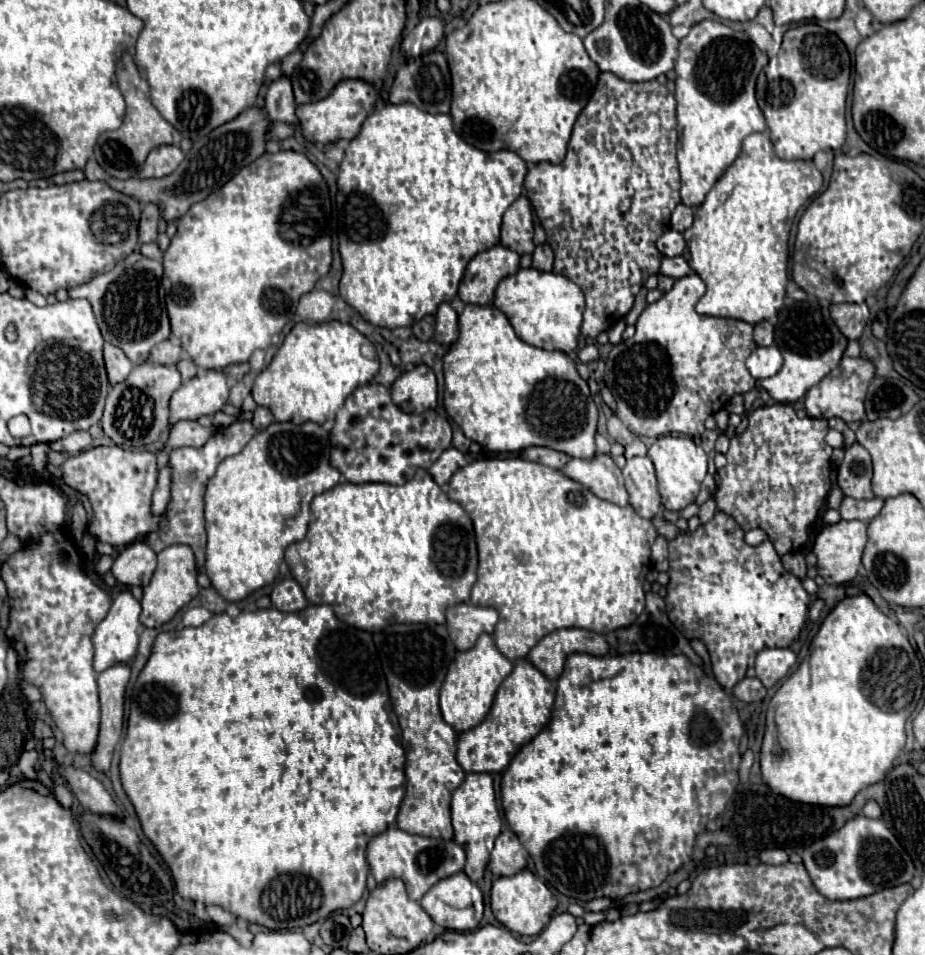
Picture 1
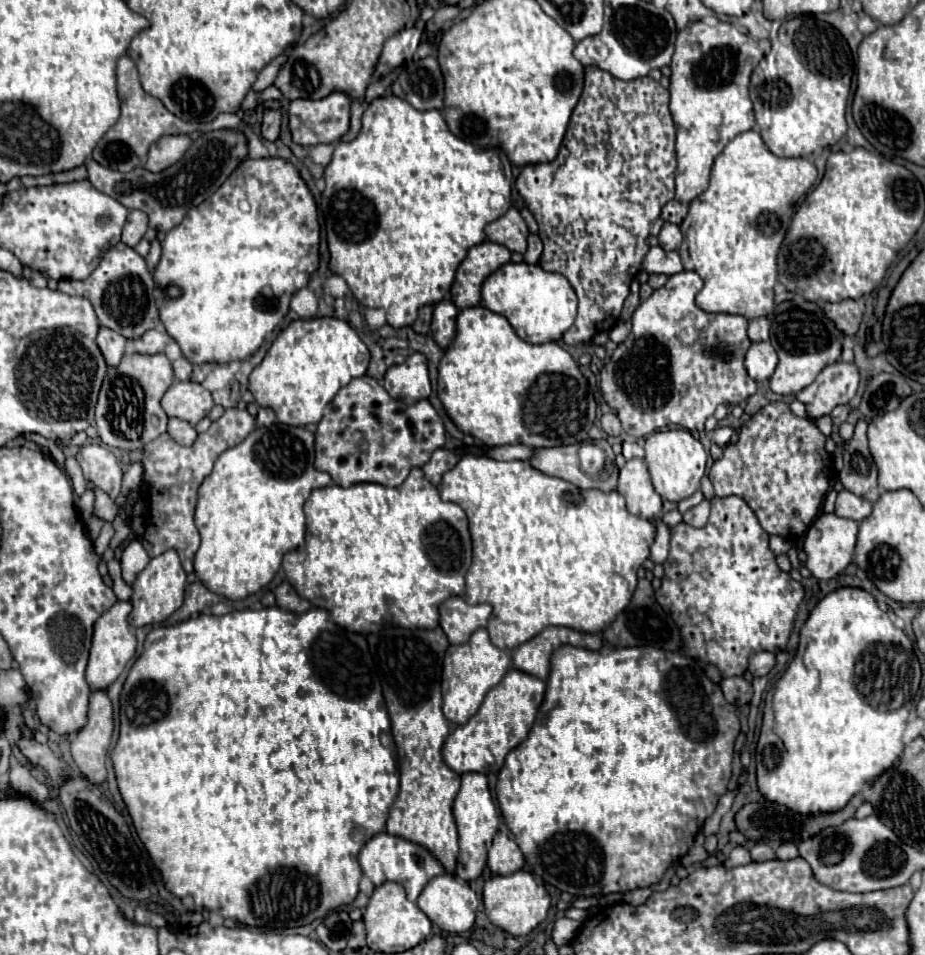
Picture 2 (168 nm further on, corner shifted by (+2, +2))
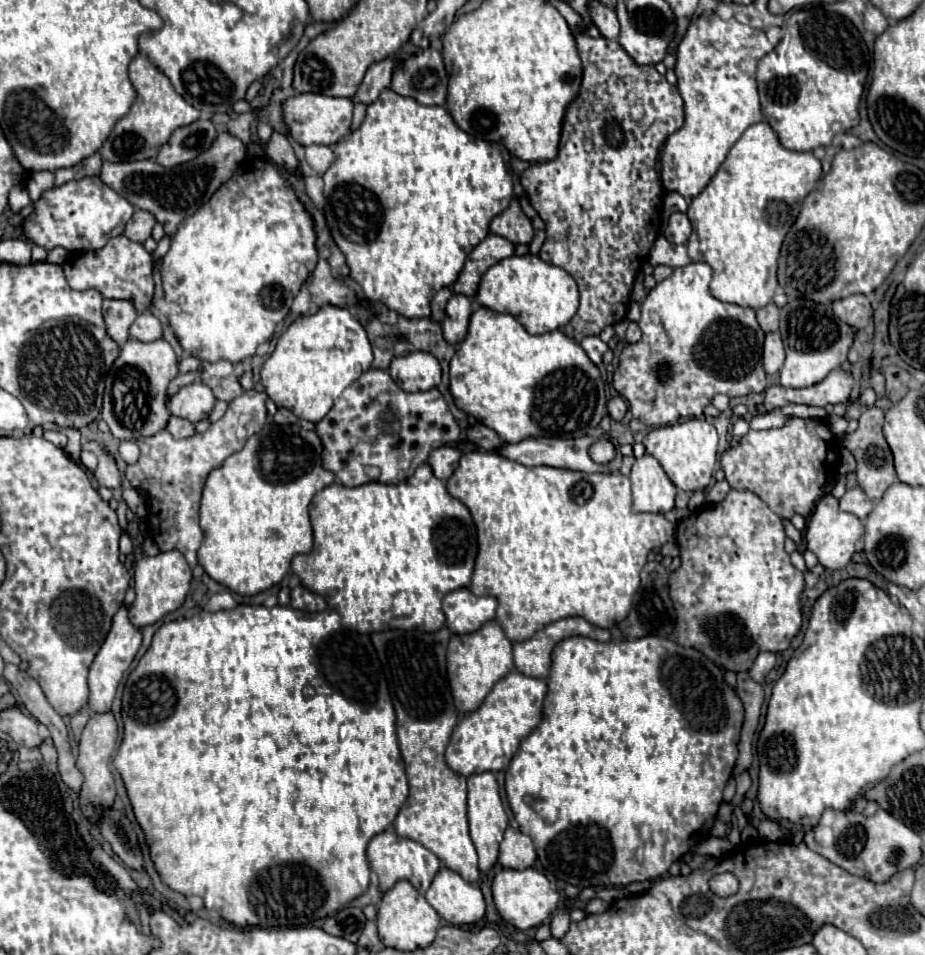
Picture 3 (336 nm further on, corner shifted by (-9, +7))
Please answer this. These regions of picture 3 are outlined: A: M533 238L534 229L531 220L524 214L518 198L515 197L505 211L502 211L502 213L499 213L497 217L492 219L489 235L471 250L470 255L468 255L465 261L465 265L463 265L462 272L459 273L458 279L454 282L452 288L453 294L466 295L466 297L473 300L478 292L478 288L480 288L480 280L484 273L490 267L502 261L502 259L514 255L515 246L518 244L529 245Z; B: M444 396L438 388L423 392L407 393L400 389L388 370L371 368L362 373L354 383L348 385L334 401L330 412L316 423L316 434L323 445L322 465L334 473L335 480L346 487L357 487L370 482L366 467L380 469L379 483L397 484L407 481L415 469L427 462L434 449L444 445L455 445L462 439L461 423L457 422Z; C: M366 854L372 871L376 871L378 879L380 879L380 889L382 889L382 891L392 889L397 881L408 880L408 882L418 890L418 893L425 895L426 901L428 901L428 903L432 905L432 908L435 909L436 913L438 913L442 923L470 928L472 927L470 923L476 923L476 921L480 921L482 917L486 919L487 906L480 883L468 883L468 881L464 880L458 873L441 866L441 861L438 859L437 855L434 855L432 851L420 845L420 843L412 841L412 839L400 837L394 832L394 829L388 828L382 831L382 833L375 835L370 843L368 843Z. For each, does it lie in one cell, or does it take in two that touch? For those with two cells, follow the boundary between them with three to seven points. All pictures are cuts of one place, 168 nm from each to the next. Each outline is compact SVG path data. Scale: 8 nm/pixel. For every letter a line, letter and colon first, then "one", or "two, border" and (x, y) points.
A: two, border (490, 233), (494, 232), (505, 237), (514, 246)
B: one
C: two, border (441, 866), (433, 876), (425, 894)

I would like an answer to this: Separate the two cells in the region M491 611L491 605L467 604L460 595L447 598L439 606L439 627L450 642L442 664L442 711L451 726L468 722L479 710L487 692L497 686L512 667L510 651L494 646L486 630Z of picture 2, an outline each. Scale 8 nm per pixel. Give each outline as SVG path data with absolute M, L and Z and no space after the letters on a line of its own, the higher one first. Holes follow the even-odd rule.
M460 595L451 596L439 606L439 627L450 645L464 644L478 628L486 628L491 605L467 604Z
M486 628L475 630L464 644L447 647L442 664L441 692L442 711L451 726L468 722L479 710L487 692L503 680L510 667L510 651L494 646Z

